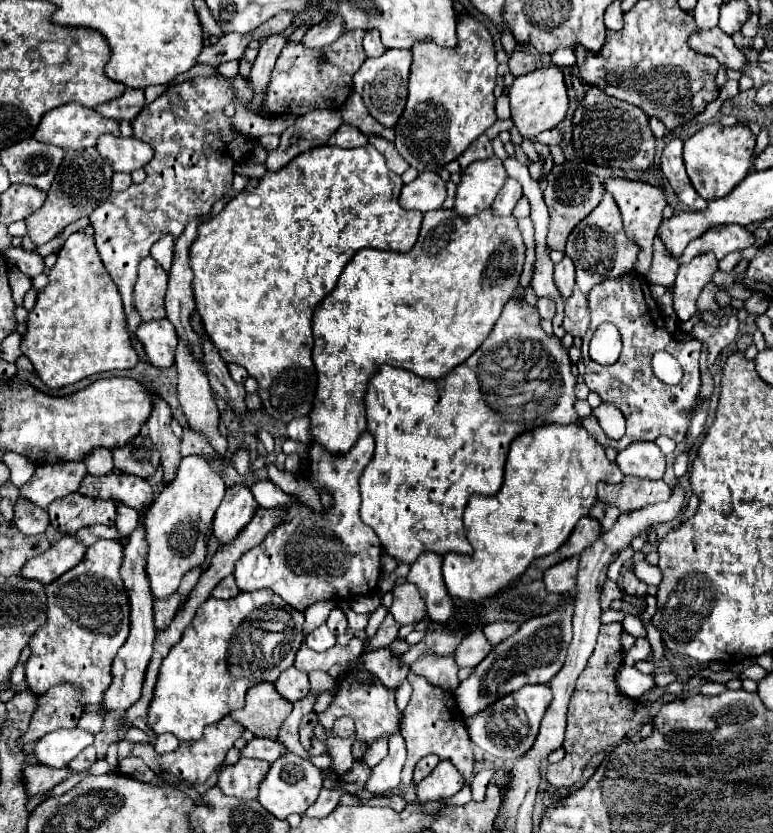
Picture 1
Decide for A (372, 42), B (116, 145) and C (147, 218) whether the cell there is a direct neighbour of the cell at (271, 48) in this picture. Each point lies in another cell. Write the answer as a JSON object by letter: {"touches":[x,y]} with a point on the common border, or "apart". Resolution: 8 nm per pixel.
{"A":"apart","B":"apart","C":{"touches":[253,91]}}

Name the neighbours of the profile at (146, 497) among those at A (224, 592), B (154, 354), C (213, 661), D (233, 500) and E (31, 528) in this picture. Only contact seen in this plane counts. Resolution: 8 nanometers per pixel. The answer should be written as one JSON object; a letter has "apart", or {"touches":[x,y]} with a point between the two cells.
{"A":"apart","B":"apart","C":"apart","D":"apart","E":"apart"}

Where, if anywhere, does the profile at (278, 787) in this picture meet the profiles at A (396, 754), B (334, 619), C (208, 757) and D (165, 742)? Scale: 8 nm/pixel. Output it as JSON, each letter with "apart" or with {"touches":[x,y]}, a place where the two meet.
{"A":"apart","B":"apart","C":"apart","D":"apart"}

